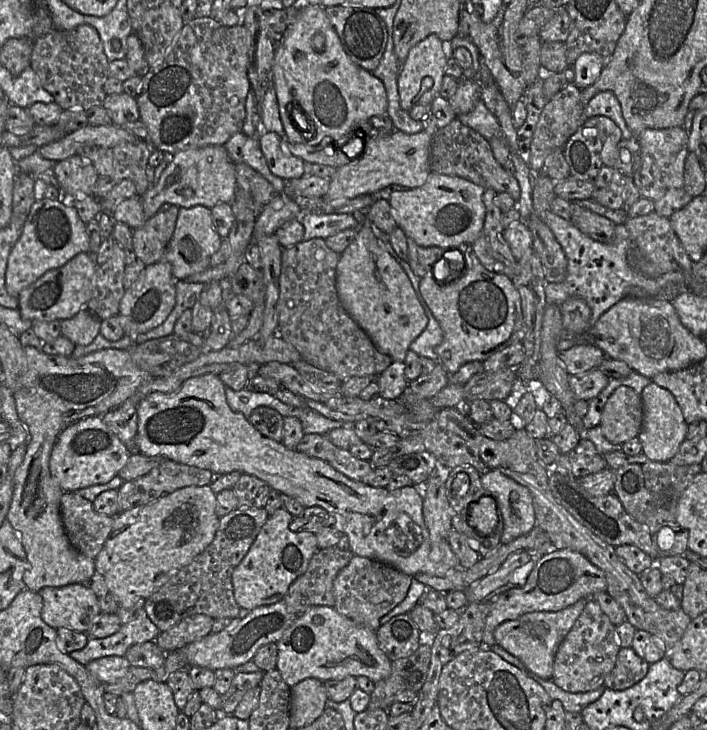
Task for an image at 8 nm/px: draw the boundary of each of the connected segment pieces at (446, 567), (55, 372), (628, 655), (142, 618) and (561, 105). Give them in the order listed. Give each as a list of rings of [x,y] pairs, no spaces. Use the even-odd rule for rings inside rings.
[[[209,373],[202,376],[190,378],[186,380],[176,391],[171,393],[150,393],[139,401],[137,406],[137,415],[138,430],[134,439],[134,451],[140,452],[146,456],[162,456],[175,462],[210,470],[212,473],[227,474],[234,471],[239,471],[240,473],[255,476],[265,481],[272,488],[272,490],[293,497],[294,499],[299,501],[305,508],[311,506],[319,506],[325,509],[329,514],[333,514],[337,518],[339,518],[342,523],[342,529],[344,531],[344,534],[347,535],[349,539],[349,550],[354,555],[370,558],[391,565],[410,576],[415,576],[418,573],[425,573],[431,576],[444,577],[449,571],[455,571],[456,569],[460,569],[458,559],[452,551],[448,540],[441,541],[437,544],[433,544],[431,542],[429,531],[425,525],[423,517],[423,498],[413,485],[390,491],[386,487],[378,488],[364,482],[355,481],[334,469],[327,461],[307,456],[306,454],[298,452],[296,450],[290,450],[285,447],[282,442],[277,442],[273,439],[263,436],[242,413],[235,412],[229,407],[226,400],[225,385],[217,374]]]
[[[32,346],[24,347],[24,352],[27,359],[27,371],[20,379],[13,397],[18,417],[27,430],[27,450],[23,462],[14,475],[13,497],[6,520],[17,532],[26,552],[28,568],[23,576],[26,589],[38,592],[44,587],[81,584],[90,579],[96,571],[95,560],[81,554],[70,544],[62,523],[60,501],[64,491],[52,478],[49,469],[51,451],[58,435],[82,418],[102,416],[110,409],[119,406],[133,396],[144,381],[154,377],[135,365],[128,349],[102,349],[80,358],[48,355],[41,348]]]
[[[632,647],[620,648],[615,667],[604,680],[604,687],[625,690],[641,681],[647,675],[649,666]]]
[[[143,608],[136,619],[122,625],[115,634],[101,639],[89,637],[83,649],[73,651],[69,655],[84,666],[102,657],[125,657],[131,646],[149,641],[155,642],[160,633]]]
[[[569,82],[544,106],[531,143],[531,155],[529,168],[534,173],[544,171],[544,163],[547,156],[556,149],[563,149],[569,138],[587,120],[585,107],[580,101],[581,89],[574,82]]]

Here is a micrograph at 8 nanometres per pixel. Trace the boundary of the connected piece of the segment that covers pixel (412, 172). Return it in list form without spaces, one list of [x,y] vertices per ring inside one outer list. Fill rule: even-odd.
[[[424,129],[415,134],[393,131],[389,134],[369,135],[364,141],[363,153],[344,166],[336,168],[330,179],[328,192],[323,199],[332,207],[338,207],[359,195],[372,195],[390,185],[405,188],[422,186],[431,173],[430,144],[433,135]]]

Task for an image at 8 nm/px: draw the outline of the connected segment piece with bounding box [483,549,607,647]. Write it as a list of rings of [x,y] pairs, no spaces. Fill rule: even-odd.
[[[569,549],[552,551],[536,562],[523,586],[510,589],[488,601],[490,612],[484,626],[483,645],[490,647],[497,644],[494,630],[507,620],[517,619],[530,612],[560,611],[580,599],[589,599],[594,594],[606,590],[607,581],[604,572],[584,555]]]

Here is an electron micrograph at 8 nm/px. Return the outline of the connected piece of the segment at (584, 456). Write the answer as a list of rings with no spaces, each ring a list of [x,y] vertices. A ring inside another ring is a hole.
[[[582,438],[568,456],[571,463],[571,475],[576,479],[598,473],[607,468],[605,458],[587,438]]]

